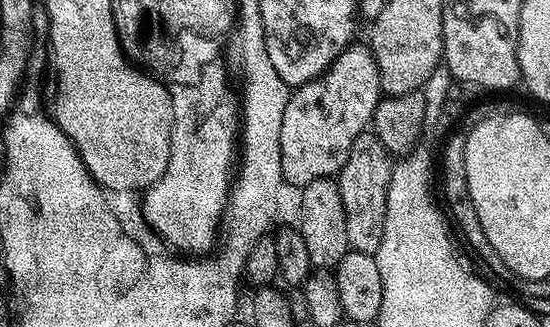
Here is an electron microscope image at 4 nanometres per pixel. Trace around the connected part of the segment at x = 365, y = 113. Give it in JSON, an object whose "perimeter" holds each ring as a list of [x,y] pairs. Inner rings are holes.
{"perimeter":[[[354,43],[345,49],[331,63],[331,67],[325,70],[320,77],[316,77],[314,81],[308,81],[305,85],[296,86],[289,94],[289,102],[283,111],[283,128],[279,130],[279,151],[281,152],[281,180],[286,186],[297,185],[303,187],[307,183],[315,183],[315,179],[323,179],[324,177],[336,178],[340,173],[343,163],[347,163],[347,155],[351,155],[351,143],[359,136],[360,133],[366,132],[370,128],[373,120],[373,112],[375,107],[381,101],[383,94],[381,92],[381,84],[379,83],[378,67],[373,58],[373,52],[369,49],[368,44]]]}

